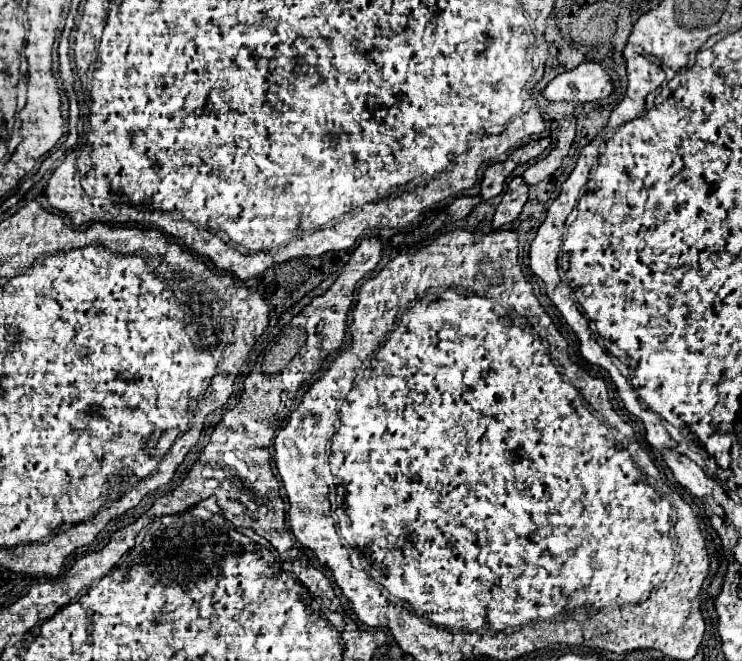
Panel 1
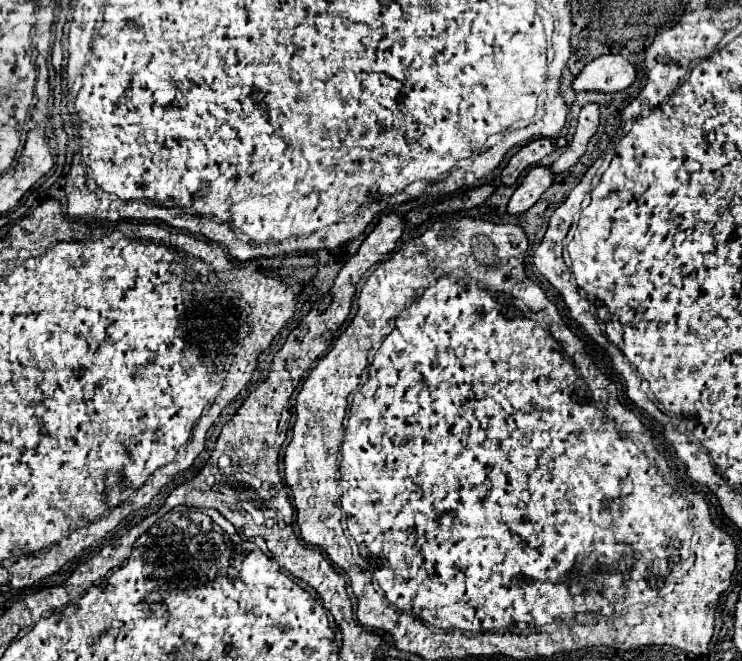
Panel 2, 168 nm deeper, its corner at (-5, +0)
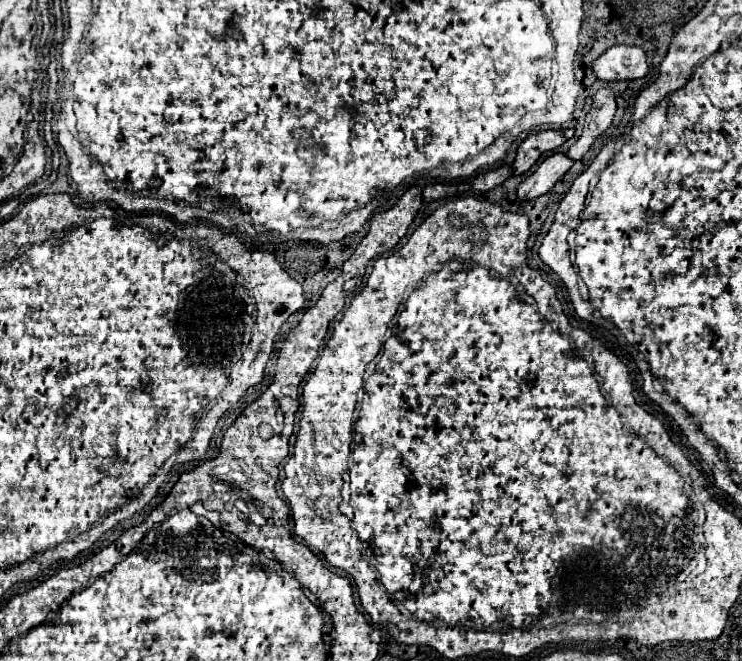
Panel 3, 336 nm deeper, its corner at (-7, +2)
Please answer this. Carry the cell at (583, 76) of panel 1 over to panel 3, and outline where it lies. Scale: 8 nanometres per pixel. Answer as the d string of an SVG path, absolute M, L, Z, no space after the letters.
M613 45L593 63L593 73L603 81L641 79L647 71L645 49L637 45Z

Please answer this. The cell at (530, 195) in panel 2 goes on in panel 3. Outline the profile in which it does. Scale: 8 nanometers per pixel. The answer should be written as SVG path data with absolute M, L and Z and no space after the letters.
M553 153L535 169L535 173L531 173L517 187L519 199L537 199L537 197L545 195L569 171L571 165L573 165L573 161L565 153Z

